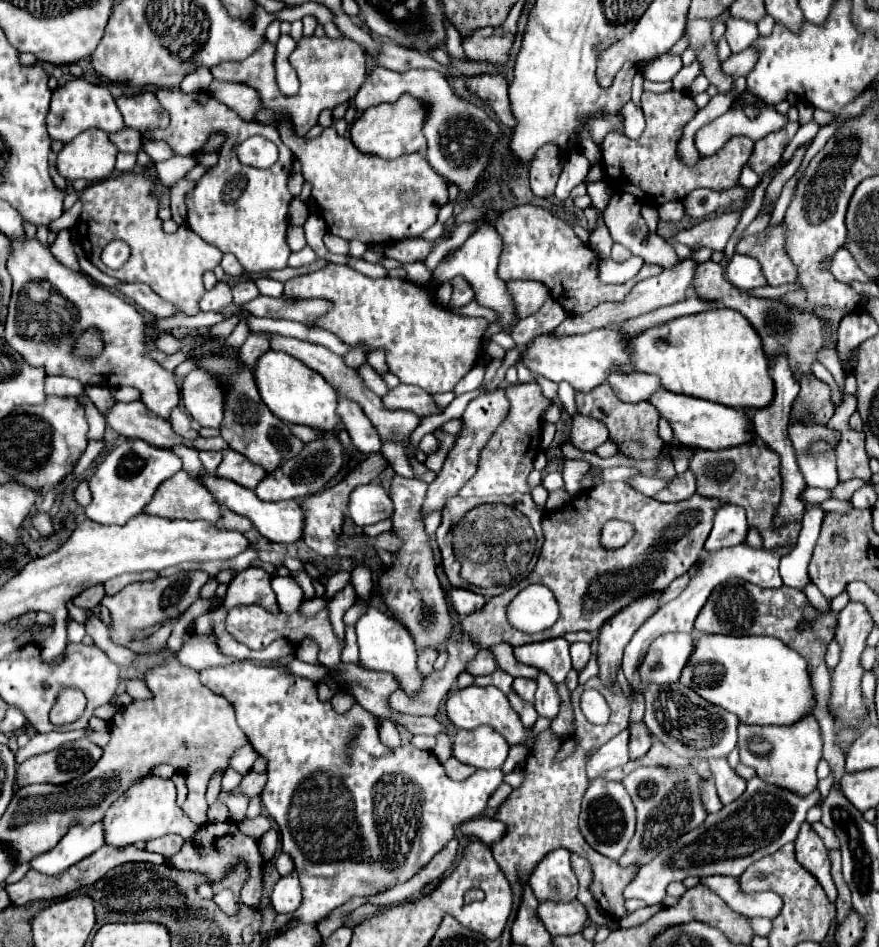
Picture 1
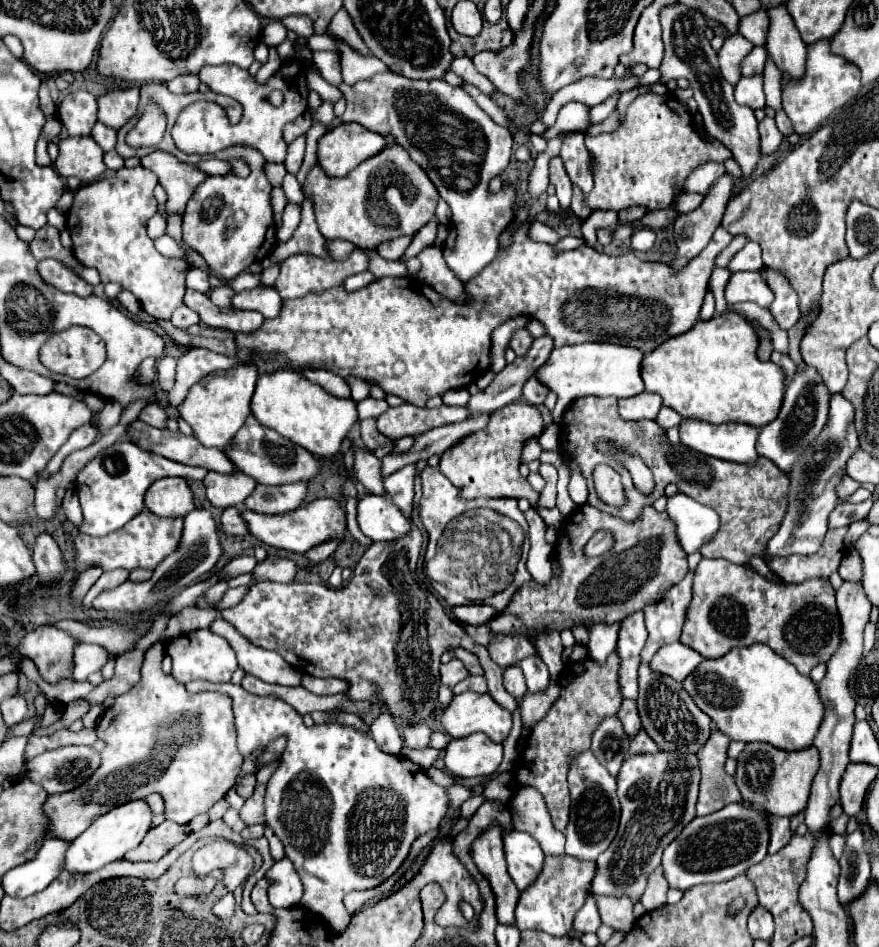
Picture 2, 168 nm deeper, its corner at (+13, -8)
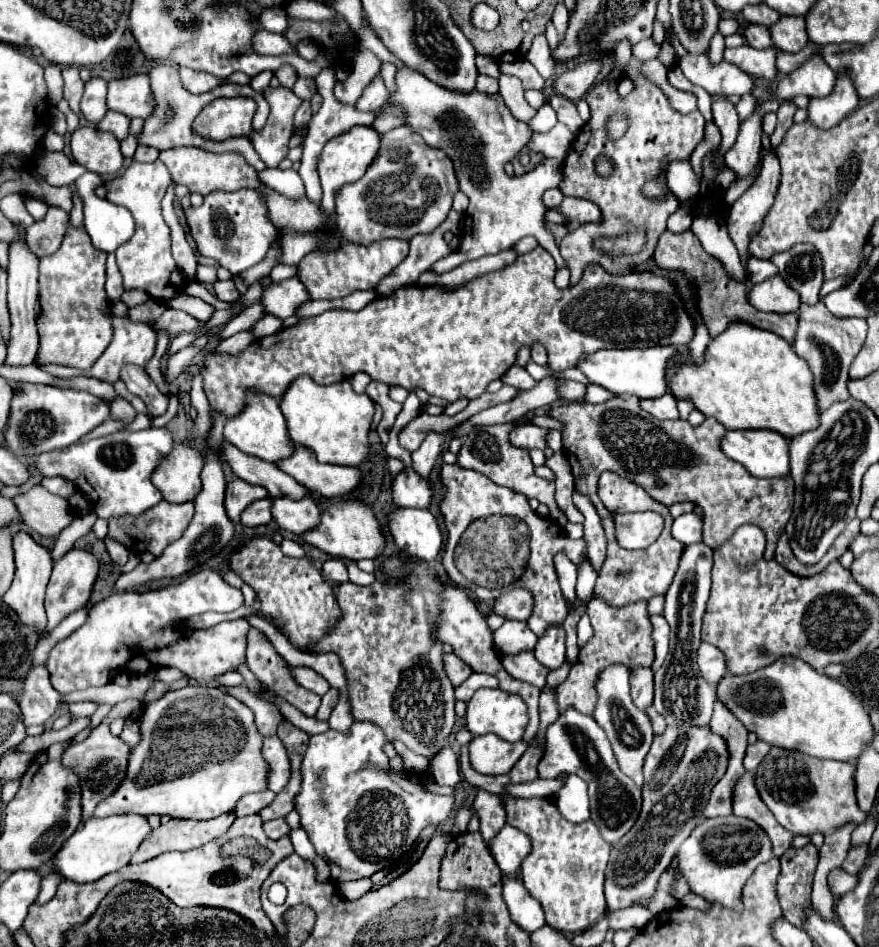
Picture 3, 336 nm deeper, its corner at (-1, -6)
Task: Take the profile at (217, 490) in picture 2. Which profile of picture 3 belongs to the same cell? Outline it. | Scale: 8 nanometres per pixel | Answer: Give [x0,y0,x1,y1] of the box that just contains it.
[226,479,268,523]

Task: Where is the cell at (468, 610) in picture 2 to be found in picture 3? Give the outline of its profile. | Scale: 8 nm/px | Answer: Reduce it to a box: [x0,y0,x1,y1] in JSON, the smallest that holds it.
[492,589,532,621]

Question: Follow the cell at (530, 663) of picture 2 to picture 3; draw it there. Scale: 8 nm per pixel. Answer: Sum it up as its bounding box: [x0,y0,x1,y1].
[534,629,566,671]

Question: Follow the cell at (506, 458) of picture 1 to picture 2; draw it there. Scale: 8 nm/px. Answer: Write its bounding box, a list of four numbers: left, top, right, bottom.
[438,403,562,527]

